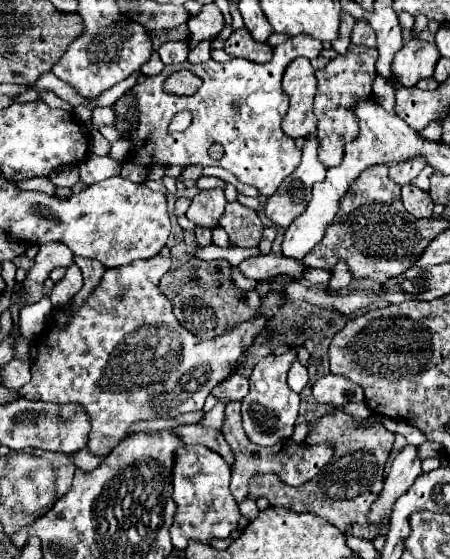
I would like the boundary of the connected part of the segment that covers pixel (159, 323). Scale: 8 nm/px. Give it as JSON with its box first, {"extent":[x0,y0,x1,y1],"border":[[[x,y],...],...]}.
{"extent":[18,248,268,456],"border":[[[164,248],[156,258],[150,260],[136,260],[128,266],[118,266],[118,268],[108,268],[100,280],[100,284],[92,290],[92,294],[86,298],[86,302],[70,316],[66,326],[56,326],[52,324],[52,328],[48,328],[48,332],[36,342],[36,356],[32,360],[32,380],[22,386],[18,390],[18,394],[26,400],[34,400],[34,402],[54,402],[54,404],[80,404],[84,408],[84,412],[90,416],[90,432],[88,432],[88,448],[94,456],[108,456],[112,452],[114,446],[120,444],[120,440],[124,438],[124,432],[140,422],[140,420],[154,420],[154,418],[176,418],[178,414],[186,414],[192,410],[202,410],[206,396],[212,392],[212,388],[224,380],[228,374],[232,374],[232,370],[236,368],[240,356],[244,354],[244,350],[248,346],[254,344],[254,340],[258,338],[258,334],[266,328],[268,318],[252,318],[248,322],[242,322],[240,326],[232,326],[232,332],[222,334],[220,338],[212,338],[212,340],[196,340],[186,328],[180,326],[178,318],[172,312],[172,304],[168,302],[168,298],[160,292],[158,282],[160,278],[170,270],[170,248]]]}

